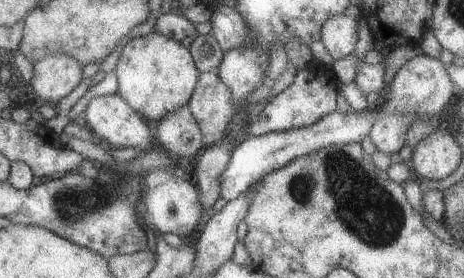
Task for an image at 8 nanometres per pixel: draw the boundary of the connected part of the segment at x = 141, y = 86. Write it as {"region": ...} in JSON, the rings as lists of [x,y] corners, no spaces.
{"region":[[[153,30],[126,42],[113,71],[117,83],[116,93],[145,121],[156,122],[187,104],[199,73],[189,49],[183,47],[180,41]]]}

